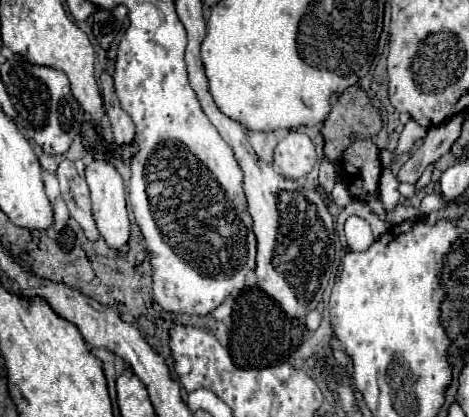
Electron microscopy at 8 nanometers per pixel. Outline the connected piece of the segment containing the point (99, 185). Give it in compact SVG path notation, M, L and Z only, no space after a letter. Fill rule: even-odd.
M95 158L87 168L85 168L85 182L91 190L91 208L93 208L93 218L97 222L97 228L101 236L107 240L111 248L117 248L119 252L125 252L125 244L129 242L129 216L125 208L125 186L123 178L117 172L115 164L109 162L107 158Z

